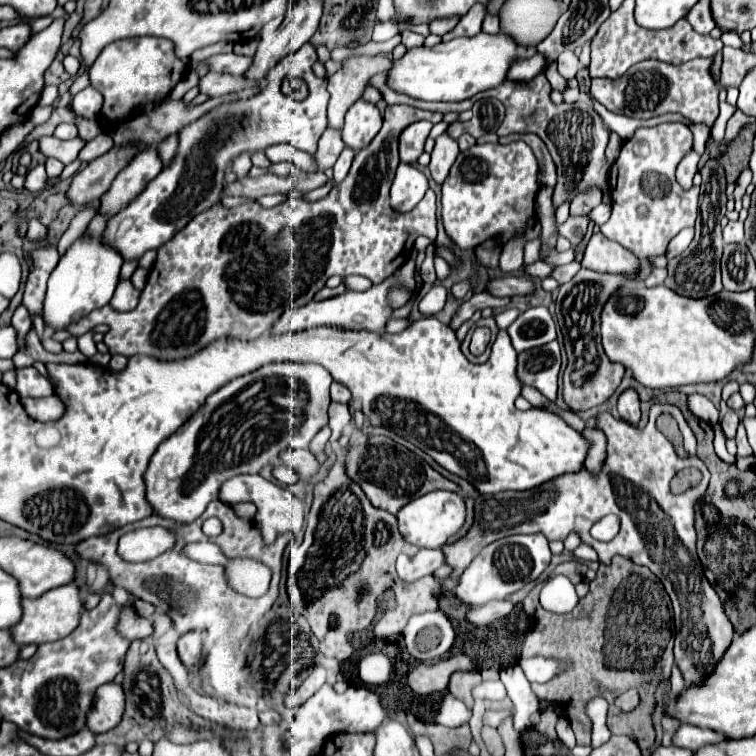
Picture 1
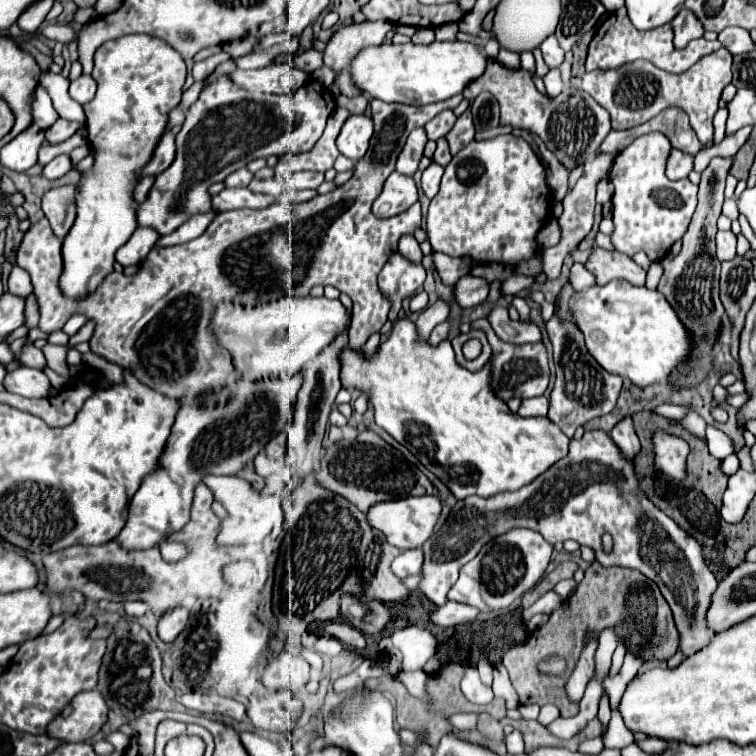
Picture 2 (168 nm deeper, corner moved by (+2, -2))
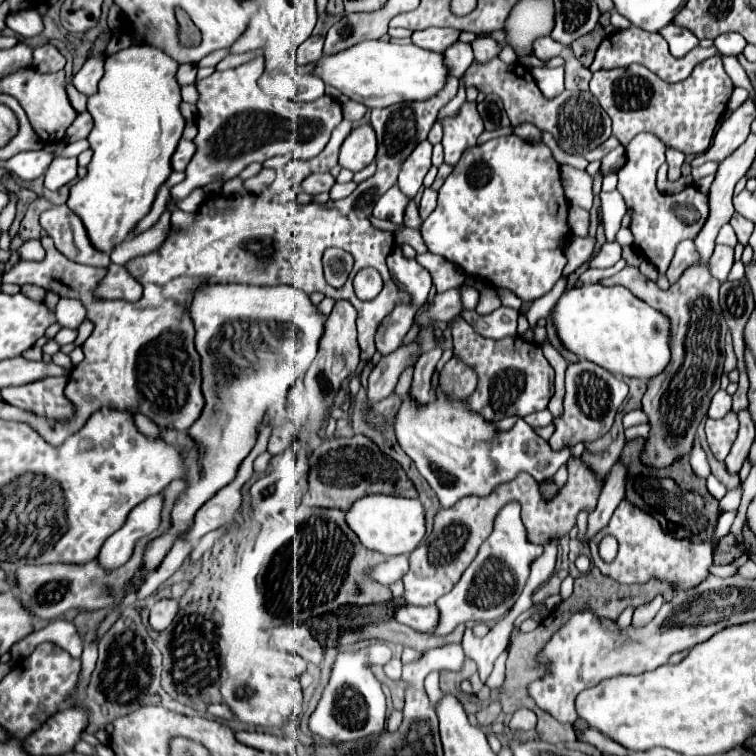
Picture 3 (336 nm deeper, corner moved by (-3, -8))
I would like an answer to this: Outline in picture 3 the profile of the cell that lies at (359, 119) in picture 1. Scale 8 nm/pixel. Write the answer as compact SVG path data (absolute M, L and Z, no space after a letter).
M356 125L340 147L338 165L350 171L362 171L376 157L376 135L370 125Z

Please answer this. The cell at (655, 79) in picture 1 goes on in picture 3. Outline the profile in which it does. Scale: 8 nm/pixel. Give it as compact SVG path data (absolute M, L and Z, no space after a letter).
M714 55L696 65L690 77L680 83L666 83L638 63L624 69L602 69L592 75L590 91L610 115L612 135L624 147L638 133L648 131L668 147L674 147L686 155L698 155L710 147L718 119L726 111L734 85L724 71L720 55Z

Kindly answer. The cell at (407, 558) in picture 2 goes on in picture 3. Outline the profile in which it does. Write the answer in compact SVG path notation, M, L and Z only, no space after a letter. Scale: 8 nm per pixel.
M396 555L396 557L388 557L382 565L376 565L366 575L372 581L378 581L382 585L390 585L390 583L402 579L402 575L406 573L406 569L408 569L408 557L406 555Z

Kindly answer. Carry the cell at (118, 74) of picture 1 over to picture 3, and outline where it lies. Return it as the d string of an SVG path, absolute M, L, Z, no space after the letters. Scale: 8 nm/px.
M148 43L132 45L132 47L128 47L128 49L122 49L122 51L114 53L114 55L110 55L110 57L106 59L106 67L104 67L104 69L106 69L106 73L104 73L104 77L102 77L102 81L100 81L100 85L98 85L98 93L94 93L94 95L88 99L88 111L90 111L90 115L92 115L92 119L94 119L94 129L90 131L88 141L90 141L90 147L92 147L92 151L94 151L94 157L92 157L92 161L90 161L90 165L88 165L88 175L70 187L70 197L68 197L66 205L82 219L82 223L84 223L84 227L86 227L86 231L88 231L88 237L90 237L92 245L94 245L96 249L104 251L104 253L110 253L118 243L122 243L122 241L128 237L128 233L132 231L132 227L134 227L144 215L150 213L150 207L152 207L152 203L154 203L154 199L156 199L158 189L162 187L162 183L164 183L164 181L168 179L168 175L172 173L170 159L172 159L172 153L176 151L176 145L178 145L178 141L180 141L180 137L182 137L182 131L184 131L184 117L182 117L182 113L180 113L180 109L178 109L178 105L180 105L180 101L182 101L182 99L180 99L180 85L176 83L178 63L176 63L170 55L166 55L162 49L156 49L154 45L148 45Z

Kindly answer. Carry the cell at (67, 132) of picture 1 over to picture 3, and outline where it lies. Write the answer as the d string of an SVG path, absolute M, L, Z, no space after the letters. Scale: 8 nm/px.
M84 111L84 113L78 113L78 117L76 117L76 121L70 125L70 129L68 129L68 135L66 135L66 139L68 141L78 141L78 139L86 139L88 137L88 133L90 133L90 129L92 129L92 117L90 117L90 113L88 111Z

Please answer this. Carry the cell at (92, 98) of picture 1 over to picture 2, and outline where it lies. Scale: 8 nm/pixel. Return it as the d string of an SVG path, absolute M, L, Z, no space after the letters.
M81 75L79 79L75 79L75 81L69 85L69 95L71 95L71 99L75 99L75 101L81 103L81 105L89 103L89 101L93 99L95 91L97 91L97 83L95 83L91 77L87 77L87 75Z

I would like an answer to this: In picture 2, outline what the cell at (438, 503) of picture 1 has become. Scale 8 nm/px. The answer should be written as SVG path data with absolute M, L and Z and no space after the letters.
M435 495L405 497L405 499L397 499L397 501L377 503L367 513L371 527L379 529L389 539L389 543L399 547L399 549L421 547L429 539L429 535L433 535L433 529L439 521L439 515L441 515L441 499Z

